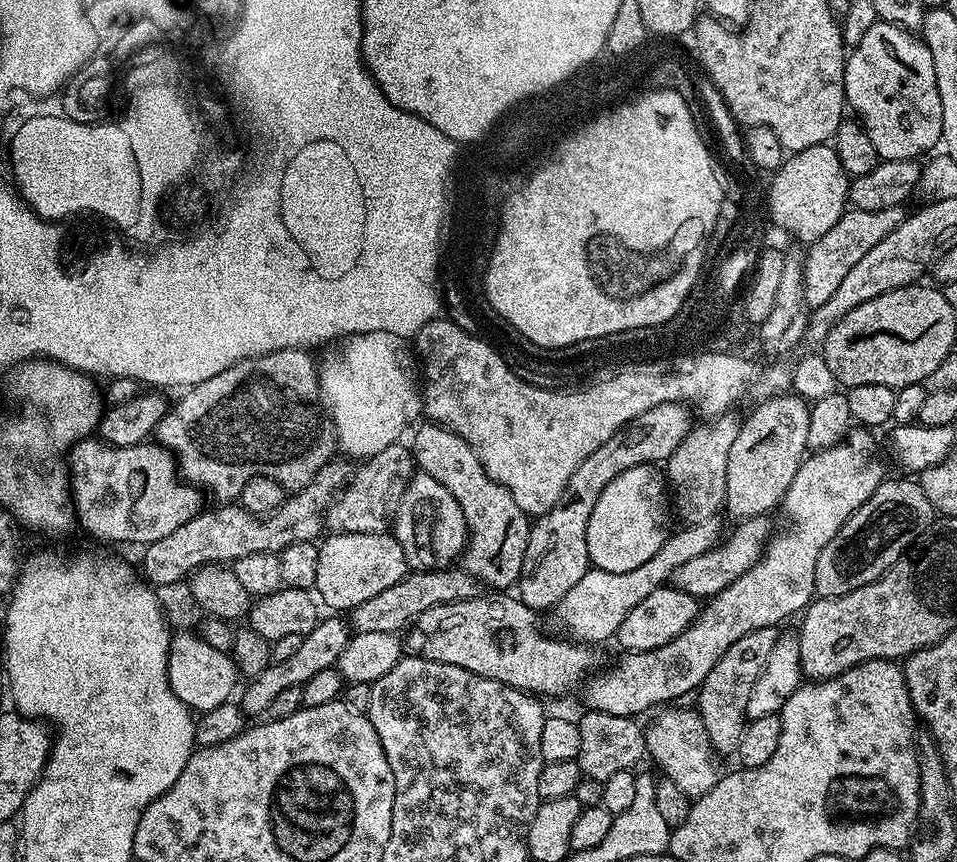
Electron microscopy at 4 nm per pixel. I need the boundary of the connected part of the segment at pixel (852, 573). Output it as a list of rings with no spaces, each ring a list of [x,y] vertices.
[[[885,478],[874,494],[862,505],[834,538],[818,554],[814,582],[816,596],[841,596],[862,586],[872,584],[899,562],[900,557],[919,541],[934,523],[934,509],[930,498],[915,479]]]

